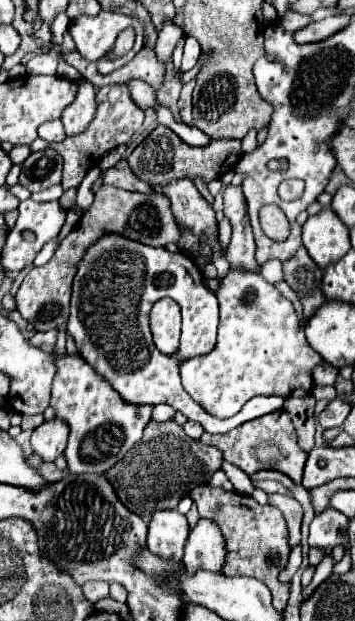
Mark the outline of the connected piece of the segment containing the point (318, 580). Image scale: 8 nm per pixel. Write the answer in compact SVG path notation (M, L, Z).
M327 553L327 555L323 557L323 561L317 565L317 569L315 569L315 577L313 577L311 585L303 589L303 597L305 597L305 599L313 593L313 589L315 589L317 585L321 585L321 583L331 575L333 567L335 567L335 559L333 559L333 555L331 555L331 553Z

